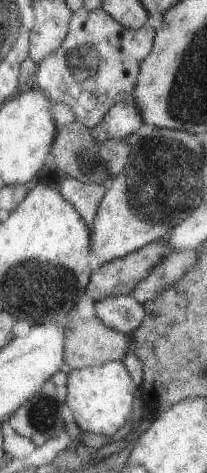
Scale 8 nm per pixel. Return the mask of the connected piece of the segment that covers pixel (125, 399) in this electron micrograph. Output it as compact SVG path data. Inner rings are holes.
M112 360L99 366L72 370L67 375L65 402L81 430L96 435L117 435L132 413L132 401L138 384L131 378L122 360Z

